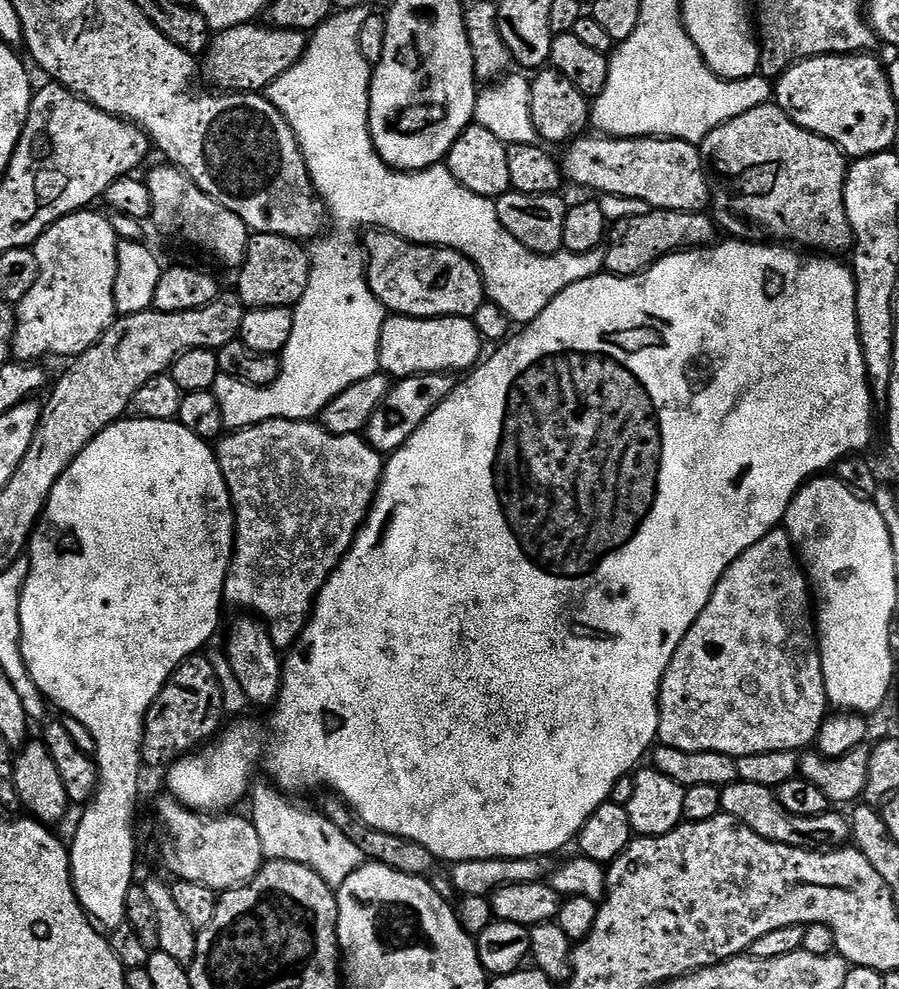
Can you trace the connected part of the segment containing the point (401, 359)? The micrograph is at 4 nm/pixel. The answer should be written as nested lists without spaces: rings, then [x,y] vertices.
[[[389,315],[380,331],[380,367],[381,373],[392,378],[406,376],[421,376],[431,372],[446,372],[449,374],[467,373],[476,367],[480,356],[482,339],[472,318],[466,316],[433,316],[421,318],[419,316]]]

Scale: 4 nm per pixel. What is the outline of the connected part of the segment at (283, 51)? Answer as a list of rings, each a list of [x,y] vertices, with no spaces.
[[[245,22],[217,31],[208,45],[207,53],[203,57],[204,64],[202,60],[202,72],[220,87],[217,89],[221,93],[263,93],[271,84],[283,80],[308,48],[309,37],[303,32],[256,23],[260,22]]]

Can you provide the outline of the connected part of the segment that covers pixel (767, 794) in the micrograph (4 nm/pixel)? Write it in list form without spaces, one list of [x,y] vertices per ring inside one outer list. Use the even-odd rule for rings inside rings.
[[[737,780],[720,789],[720,810],[723,815],[733,816],[740,824],[745,824],[754,834],[775,844],[785,844],[791,848],[809,850],[835,850],[845,847],[852,835],[852,826],[847,815],[839,816],[839,811],[829,810],[820,816],[795,816],[782,806],[779,795],[758,782]]]

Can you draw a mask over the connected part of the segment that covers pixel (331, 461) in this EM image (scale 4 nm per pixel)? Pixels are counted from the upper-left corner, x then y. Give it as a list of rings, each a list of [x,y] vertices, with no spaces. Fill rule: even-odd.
[[[267,420],[249,428],[237,428],[221,435],[220,439],[215,441],[214,451],[218,466],[222,470],[222,478],[226,482],[232,499],[232,512],[236,515],[236,538],[232,549],[232,563],[228,566],[228,577],[224,583],[224,599],[229,605],[232,603],[236,608],[245,608],[248,611],[245,613],[259,618],[264,627],[268,629],[270,638],[276,644],[277,649],[287,650],[303,634],[322,586],[328,581],[333,570],[339,566],[340,559],[348,552],[352,539],[356,537],[356,533],[364,524],[364,519],[368,517],[384,473],[385,457],[375,452],[363,435],[330,434],[321,428],[319,423],[312,420]]]

